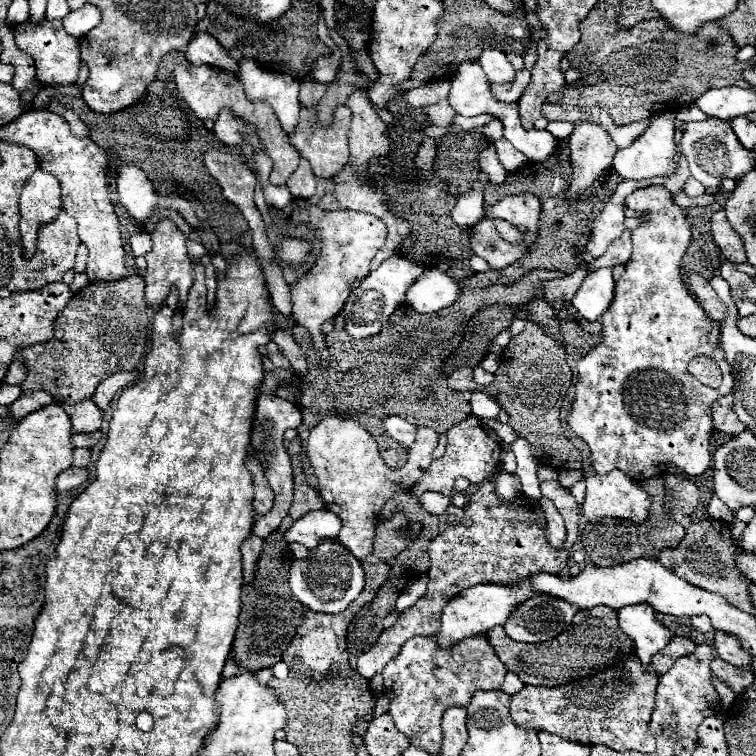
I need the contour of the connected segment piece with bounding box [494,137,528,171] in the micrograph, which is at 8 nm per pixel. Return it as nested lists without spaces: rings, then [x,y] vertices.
[[[504,137],[498,139],[494,145],[496,145],[496,151],[498,151],[500,163],[502,163],[508,171],[518,171],[518,169],[528,161],[528,159],[526,159],[520,151],[516,151],[516,149],[512,147],[512,143],[508,143]]]

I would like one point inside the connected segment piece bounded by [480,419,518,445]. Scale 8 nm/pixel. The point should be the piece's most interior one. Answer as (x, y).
(505, 434)

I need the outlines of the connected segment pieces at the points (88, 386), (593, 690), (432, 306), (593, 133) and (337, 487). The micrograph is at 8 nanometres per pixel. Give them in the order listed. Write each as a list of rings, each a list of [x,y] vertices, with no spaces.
[[[140,275],[124,277],[118,281],[96,281],[88,283],[82,291],[74,293],[68,305],[62,309],[54,321],[54,337],[42,345],[30,345],[24,349],[24,361],[28,365],[28,375],[22,381],[22,391],[48,391],[60,403],[74,405],[92,399],[96,387],[110,375],[120,371],[132,371],[138,363],[146,359],[150,319],[144,301],[144,279]]]
[[[630,653],[626,659],[620,663],[602,669],[590,677],[560,685],[560,687],[530,687],[524,685],[516,695],[512,695],[510,703],[510,717],[518,725],[524,725],[526,729],[538,729],[538,731],[548,731],[554,735],[560,735],[568,741],[592,745],[592,743],[604,743],[610,749],[616,751],[640,751],[640,753],[652,753],[656,749],[656,741],[648,731],[650,725],[650,715],[654,709],[654,693],[658,685],[658,675],[654,673],[652,665],[648,669],[642,667],[640,659],[636,653]]]
[[[428,269],[420,277],[420,283],[414,283],[408,293],[408,305],[418,313],[434,313],[452,305],[460,297],[460,285],[438,269]]]
[[[580,123],[568,137],[568,149],[572,149],[572,181],[564,193],[574,205],[580,193],[592,185],[592,181],[606,169],[612,167],[616,147],[608,133],[600,125]]]
[[[328,417],[320,421],[308,437],[306,455],[320,481],[320,495],[326,507],[342,519],[340,543],[346,545],[358,559],[364,559],[372,551],[374,531],[382,505],[400,491],[412,489],[432,463],[430,455],[438,445],[438,433],[430,427],[416,427],[416,441],[408,453],[408,461],[400,469],[392,469],[384,463],[374,437],[356,421]]]

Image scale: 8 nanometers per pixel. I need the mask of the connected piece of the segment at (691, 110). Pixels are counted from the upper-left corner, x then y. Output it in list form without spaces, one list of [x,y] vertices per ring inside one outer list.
[[[695,104],[681,107],[676,112],[676,119],[681,122],[702,121],[708,117],[710,116],[700,111]]]

